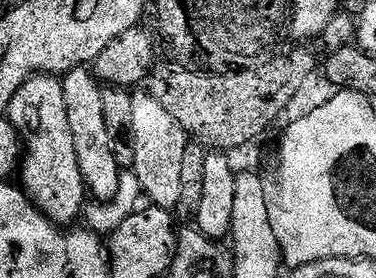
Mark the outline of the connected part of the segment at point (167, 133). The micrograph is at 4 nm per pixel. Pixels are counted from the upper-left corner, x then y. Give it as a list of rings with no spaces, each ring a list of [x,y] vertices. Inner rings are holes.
[[[147,91],[133,93],[131,103],[131,127],[135,163],[132,173],[138,177],[141,192],[154,205],[161,209],[173,211],[182,194],[182,162],[187,144],[187,134],[173,116]],[[141,92],[141,93],[139,93]]]

